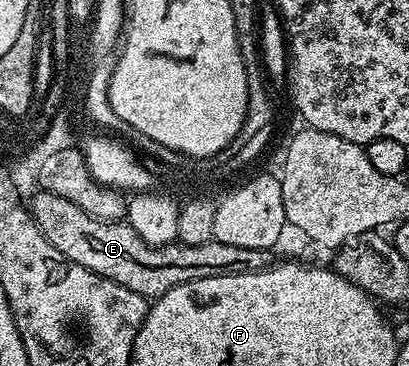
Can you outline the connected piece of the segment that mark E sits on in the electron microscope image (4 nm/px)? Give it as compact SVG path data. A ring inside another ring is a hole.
M35 191L29 200L32 219L41 235L73 263L93 271L97 275L116 281L129 291L137 291L142 297L154 299L165 291L193 279L205 279L213 275L241 275L270 269L272 250L257 247L233 247L229 243L209 240L200 245L150 245L126 223L99 221L93 215L85 215L81 207L46 191Z

